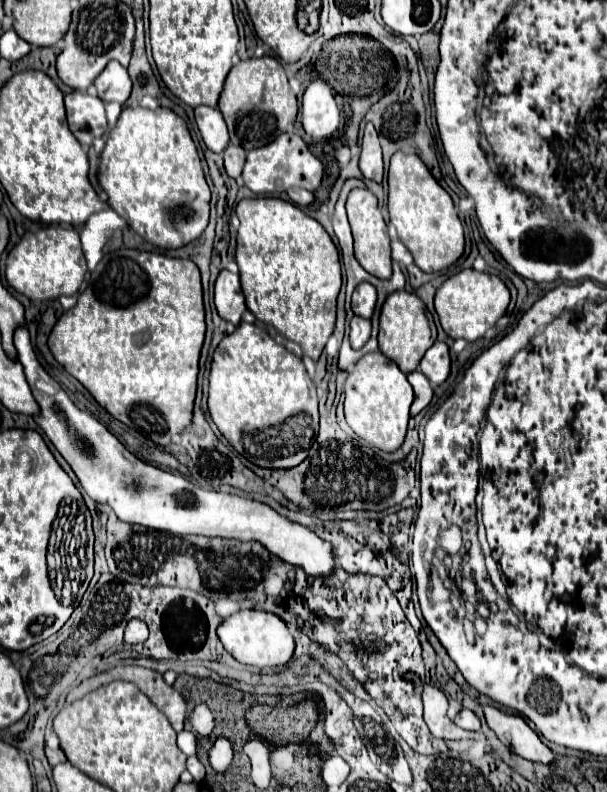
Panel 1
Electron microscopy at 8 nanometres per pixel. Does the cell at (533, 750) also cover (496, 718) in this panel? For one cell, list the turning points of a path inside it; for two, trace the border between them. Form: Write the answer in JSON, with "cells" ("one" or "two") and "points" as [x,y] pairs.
{"cells":"one","points":[[514,729]]}

